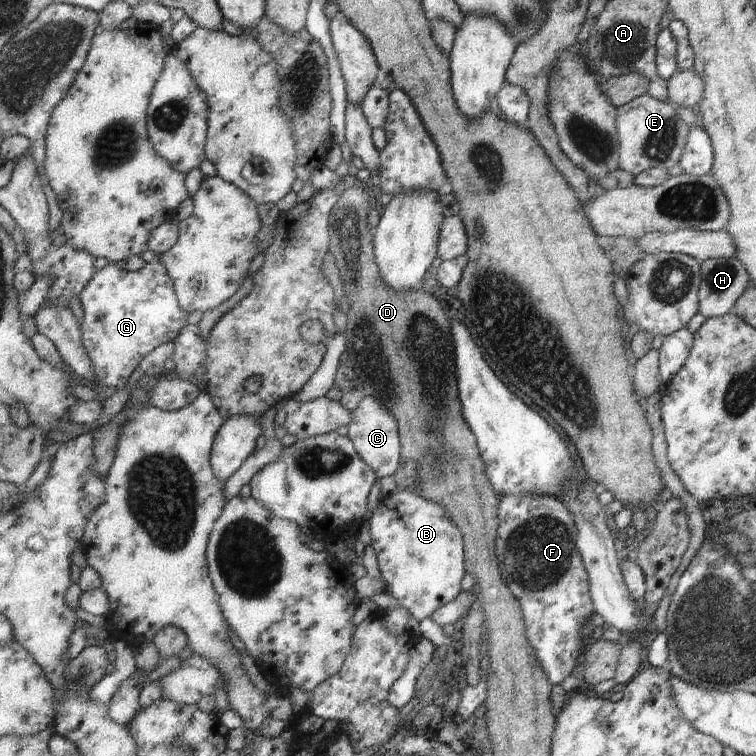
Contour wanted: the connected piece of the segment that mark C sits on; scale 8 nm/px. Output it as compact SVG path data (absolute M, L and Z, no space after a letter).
M368 393L352 411L353 422L350 422L346 436L353 441L353 446L360 453L361 458L373 468L379 479L394 476L400 466L402 452L397 418L387 405L375 395Z

